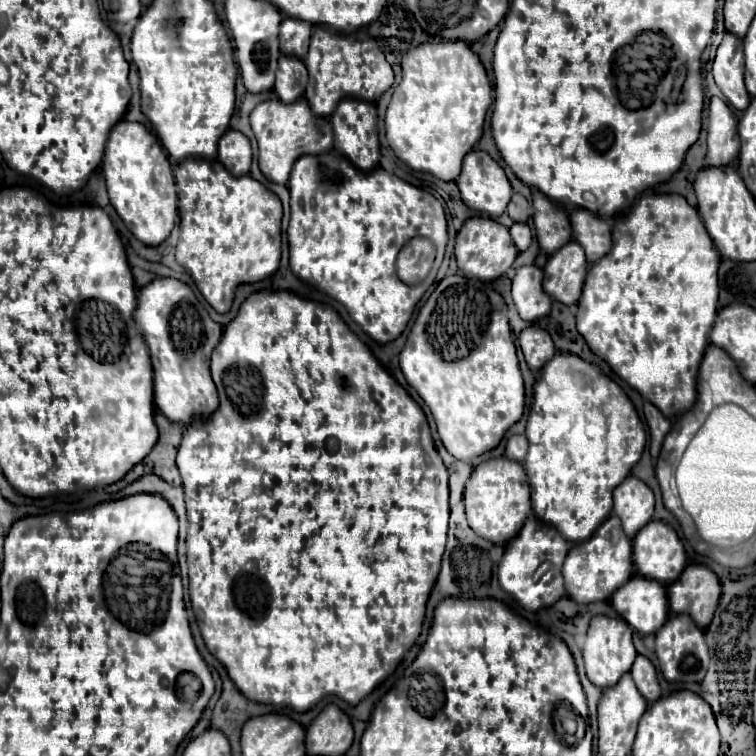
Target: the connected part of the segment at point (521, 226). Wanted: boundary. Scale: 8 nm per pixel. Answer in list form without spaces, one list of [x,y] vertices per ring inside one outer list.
[[[513,223],[513,227],[509,231],[511,231],[511,237],[519,251],[525,251],[531,245],[531,229],[525,223]]]

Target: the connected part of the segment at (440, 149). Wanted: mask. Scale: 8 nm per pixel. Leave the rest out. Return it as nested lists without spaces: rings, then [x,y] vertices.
[[[427,41],[409,49],[401,61],[403,79],[395,87],[385,115],[387,141],[395,155],[415,171],[431,173],[441,181],[455,181],[461,173],[463,157],[481,139],[483,121],[491,105],[491,83],[479,61],[465,41]]]

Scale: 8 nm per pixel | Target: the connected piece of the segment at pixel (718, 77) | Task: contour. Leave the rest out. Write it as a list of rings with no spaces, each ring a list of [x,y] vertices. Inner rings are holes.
[[[725,33],[721,45],[717,47],[717,55],[711,69],[717,87],[727,97],[727,101],[739,109],[745,111],[749,105],[749,93],[743,83],[745,75],[745,57],[741,53],[741,39]]]

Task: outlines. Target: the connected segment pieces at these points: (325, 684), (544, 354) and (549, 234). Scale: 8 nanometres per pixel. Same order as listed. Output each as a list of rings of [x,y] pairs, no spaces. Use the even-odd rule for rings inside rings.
[[[285,290],[249,295],[237,317],[225,327],[211,355],[211,377],[219,391],[219,409],[207,421],[185,427],[177,451],[187,503],[189,593],[207,649],[225,665],[237,689],[251,701],[291,707],[305,713],[323,697],[335,695],[349,705],[365,699],[401,663],[421,633],[425,603],[441,569],[449,525],[449,475],[437,453],[423,409],[379,365],[337,311]]]
[[[531,325],[519,333],[519,345],[533,375],[537,375],[541,367],[555,355],[549,333],[537,325]]]
[[[533,191],[533,223],[535,223],[535,233],[537,241],[541,245],[541,251],[551,255],[561,245],[571,241],[571,225],[567,213],[551,203],[541,191]]]

